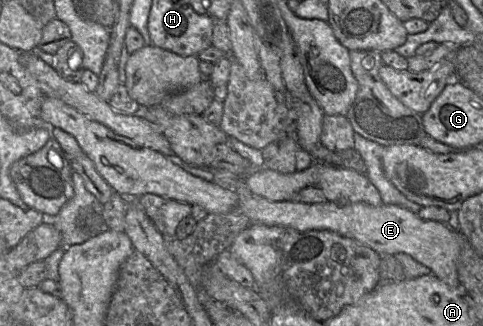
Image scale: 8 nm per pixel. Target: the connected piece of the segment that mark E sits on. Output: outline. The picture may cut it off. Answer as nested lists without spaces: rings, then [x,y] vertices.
[[[52,97],[45,98],[41,107],[41,118],[75,137],[83,152],[95,164],[99,174],[116,193],[127,198],[155,194],[190,205],[199,205],[208,213],[226,214],[239,211],[248,218],[250,224],[282,226],[298,231],[335,232],[371,247],[379,255],[407,254],[428,267],[431,274],[446,284],[452,287],[461,285],[457,261],[466,238],[459,230],[452,229],[444,223],[423,220],[418,214],[396,205],[371,206],[365,203],[340,204],[331,201],[308,204],[292,200],[274,202],[253,195],[246,185],[237,189],[225,189],[214,182],[186,172],[168,155],[121,136],[104,124],[91,120],[73,107]]]

